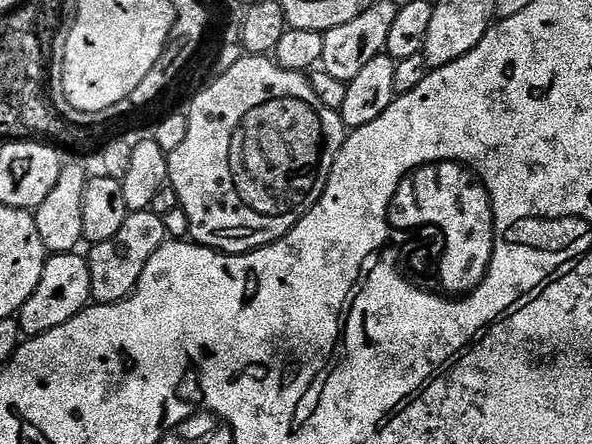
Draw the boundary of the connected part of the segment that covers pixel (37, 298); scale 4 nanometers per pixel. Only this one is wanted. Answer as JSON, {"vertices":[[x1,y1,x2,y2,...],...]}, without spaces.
{"vertices":[[81,253,50,254,44,264,44,272,40,276,40,284,36,284,36,292,22,305,22,309,16,315,16,321,21,333,26,338,35,338,52,328,60,328,72,316,76,316,81,310,91,305,90,289,92,288,92,276,90,264]]}

